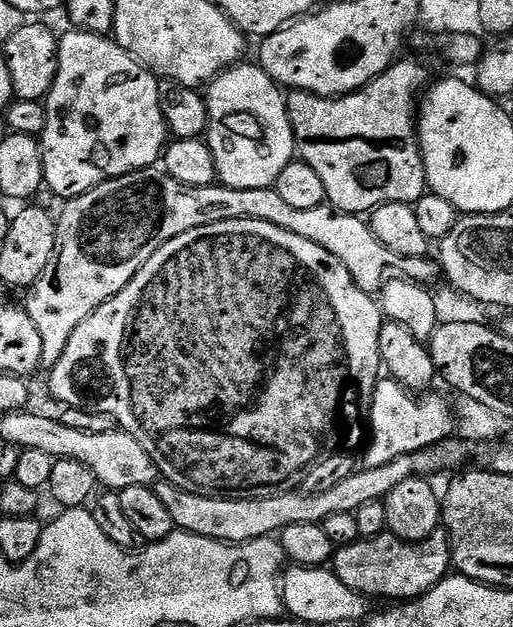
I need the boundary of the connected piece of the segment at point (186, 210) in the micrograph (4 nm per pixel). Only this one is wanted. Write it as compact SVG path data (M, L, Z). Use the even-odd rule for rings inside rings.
M161 167L141 168L138 172L130 172L127 176L121 176L115 180L106 180L100 186L80 194L74 200L67 200L61 205L62 213L57 213L58 237L56 238L56 250L52 262L48 262L48 270L40 274L32 289L30 301L24 304L30 313L32 322L36 322L36 330L40 330L40 342L44 342L44 354L42 355L42 368L49 370L60 362L64 350L68 346L68 338L80 326L80 322L87 320L97 308L104 302L108 302L164 246L164 242L172 242L172 238L180 238L180 234L188 234L188 230L196 230L200 226L212 226L216 222L232 222L233 220L259 220L260 222L272 222L272 226L280 226L280 230L292 230L292 234L300 234L300 238L308 238L308 242L316 242L316 246L324 246L328 254L336 254L344 266L348 266L348 274L352 274L352 282L360 286L360 290L371 294L382 291L383 284L388 279L388 273L401 273L407 280L416 280L420 284L433 285L434 279L439 279L440 268L430 258L400 259L392 250L388 250L372 234L369 223L361 215L342 212L329 203L316 206L316 210L295 210L288 206L284 198L273 188L257 188L256 190L236 190L225 186L211 186L208 188L189 188L176 178L172 178Z

